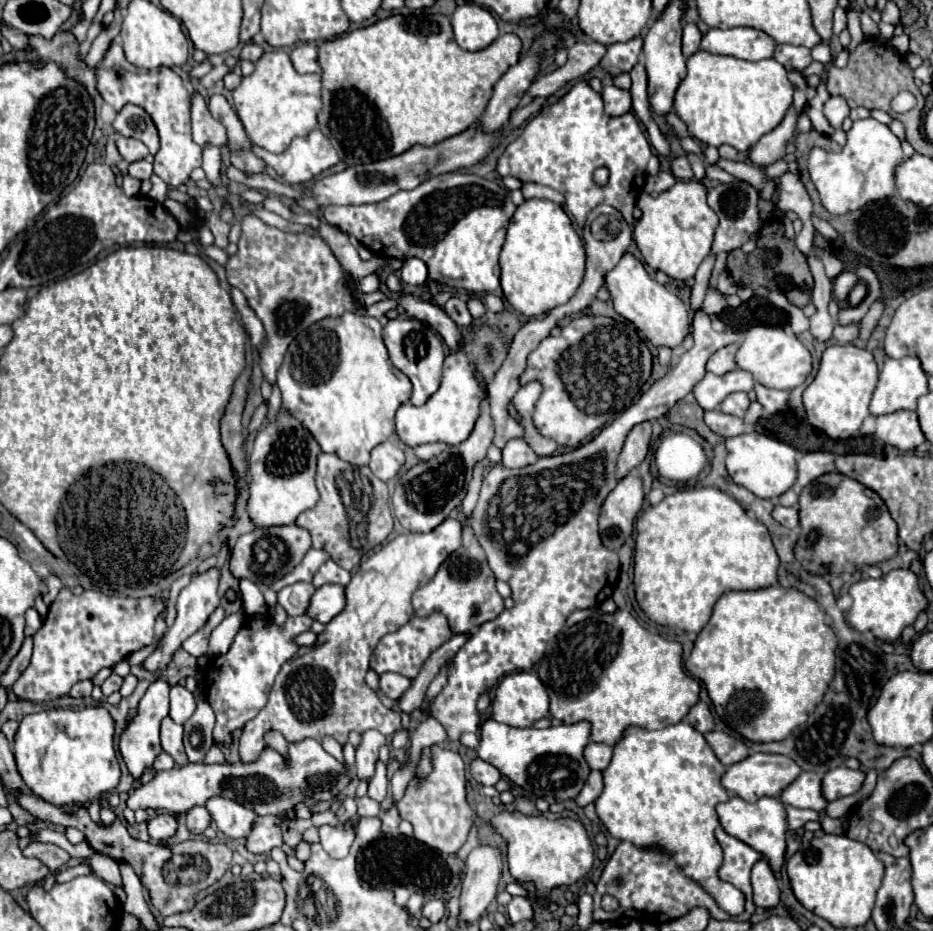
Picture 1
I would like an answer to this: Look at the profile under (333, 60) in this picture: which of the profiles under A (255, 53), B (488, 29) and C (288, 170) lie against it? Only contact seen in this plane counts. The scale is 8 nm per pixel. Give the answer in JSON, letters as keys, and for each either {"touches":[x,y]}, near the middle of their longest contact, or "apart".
{"A":"apart","B":{"touches":[464,48]},"C":{"touches":[331,143]}}

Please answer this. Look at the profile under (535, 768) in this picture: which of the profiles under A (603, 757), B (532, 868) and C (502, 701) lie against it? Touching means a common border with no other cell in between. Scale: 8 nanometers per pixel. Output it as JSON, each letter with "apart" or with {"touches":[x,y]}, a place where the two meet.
{"A":{"touches":[585,757]},"B":"apart","C":{"touches":[508,724]}}

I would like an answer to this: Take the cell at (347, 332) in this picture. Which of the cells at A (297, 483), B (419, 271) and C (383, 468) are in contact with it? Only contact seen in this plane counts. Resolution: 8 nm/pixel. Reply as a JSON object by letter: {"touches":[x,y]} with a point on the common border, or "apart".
{"A":{"touches":[303,426]},"B":"apart","C":{"touches":[375,447]}}

